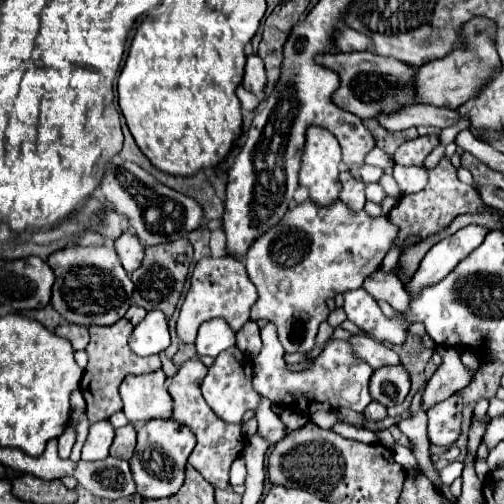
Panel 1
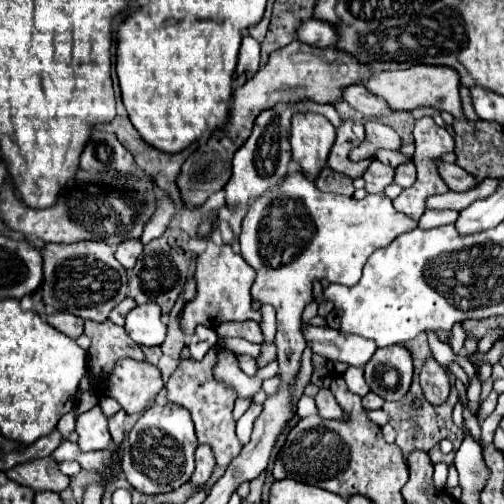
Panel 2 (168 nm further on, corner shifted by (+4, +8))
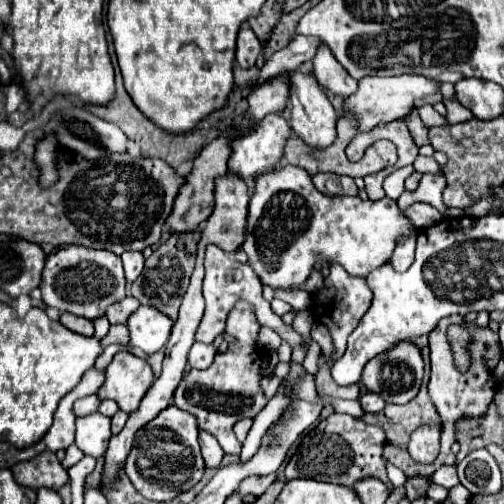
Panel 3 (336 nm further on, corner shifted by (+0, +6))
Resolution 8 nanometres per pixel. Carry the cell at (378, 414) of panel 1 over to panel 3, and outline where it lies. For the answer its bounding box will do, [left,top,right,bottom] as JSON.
[360,392,386,412]

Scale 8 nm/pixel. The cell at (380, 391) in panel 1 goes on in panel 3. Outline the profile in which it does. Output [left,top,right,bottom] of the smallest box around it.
[362,340,424,404]

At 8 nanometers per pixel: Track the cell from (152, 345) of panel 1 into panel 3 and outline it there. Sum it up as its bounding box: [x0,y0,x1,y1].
[128,306,172,354]

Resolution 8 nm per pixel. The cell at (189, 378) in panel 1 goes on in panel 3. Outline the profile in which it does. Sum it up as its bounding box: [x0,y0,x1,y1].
[174,300,268,454]

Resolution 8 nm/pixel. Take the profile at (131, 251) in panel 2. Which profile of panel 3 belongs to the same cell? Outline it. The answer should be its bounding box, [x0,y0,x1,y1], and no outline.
[122,252,144,282]

